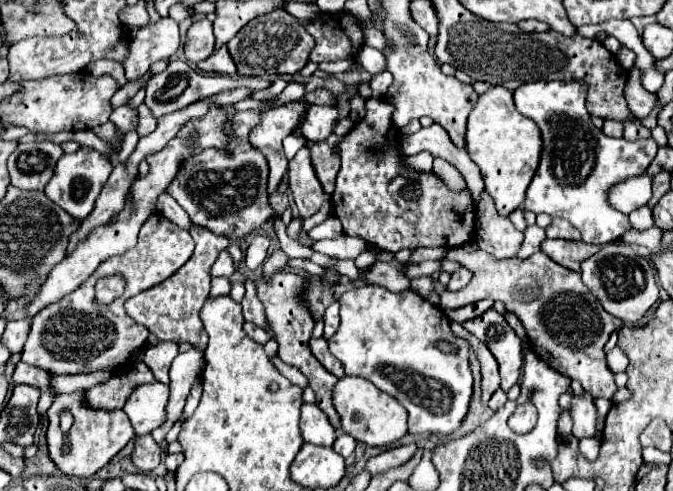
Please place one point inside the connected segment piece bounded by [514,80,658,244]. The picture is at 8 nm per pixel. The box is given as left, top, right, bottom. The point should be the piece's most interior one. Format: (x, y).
(579, 165)

